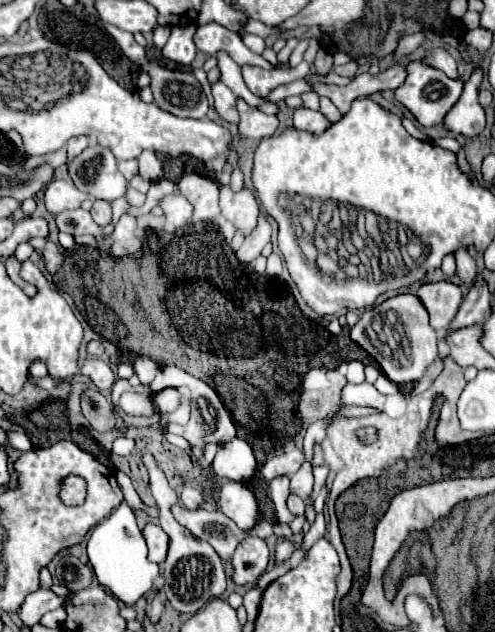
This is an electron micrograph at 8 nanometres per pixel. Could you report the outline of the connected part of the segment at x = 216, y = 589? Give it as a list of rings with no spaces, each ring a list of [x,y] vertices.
[[[142,451],[142,463],[148,469],[150,475],[150,489],[156,499],[156,505],[160,509],[160,525],[170,537],[170,549],[168,557],[164,561],[164,593],[170,601],[170,605],[180,611],[180,613],[190,613],[194,615],[198,609],[202,609],[210,599],[220,597],[226,591],[226,573],[224,565],[218,557],[218,553],[204,541],[196,539],[186,527],[182,527],[174,517],[172,517],[172,505],[176,505],[178,495],[176,491],[168,485],[164,471],[158,467],[156,459],[152,457],[150,451]]]

